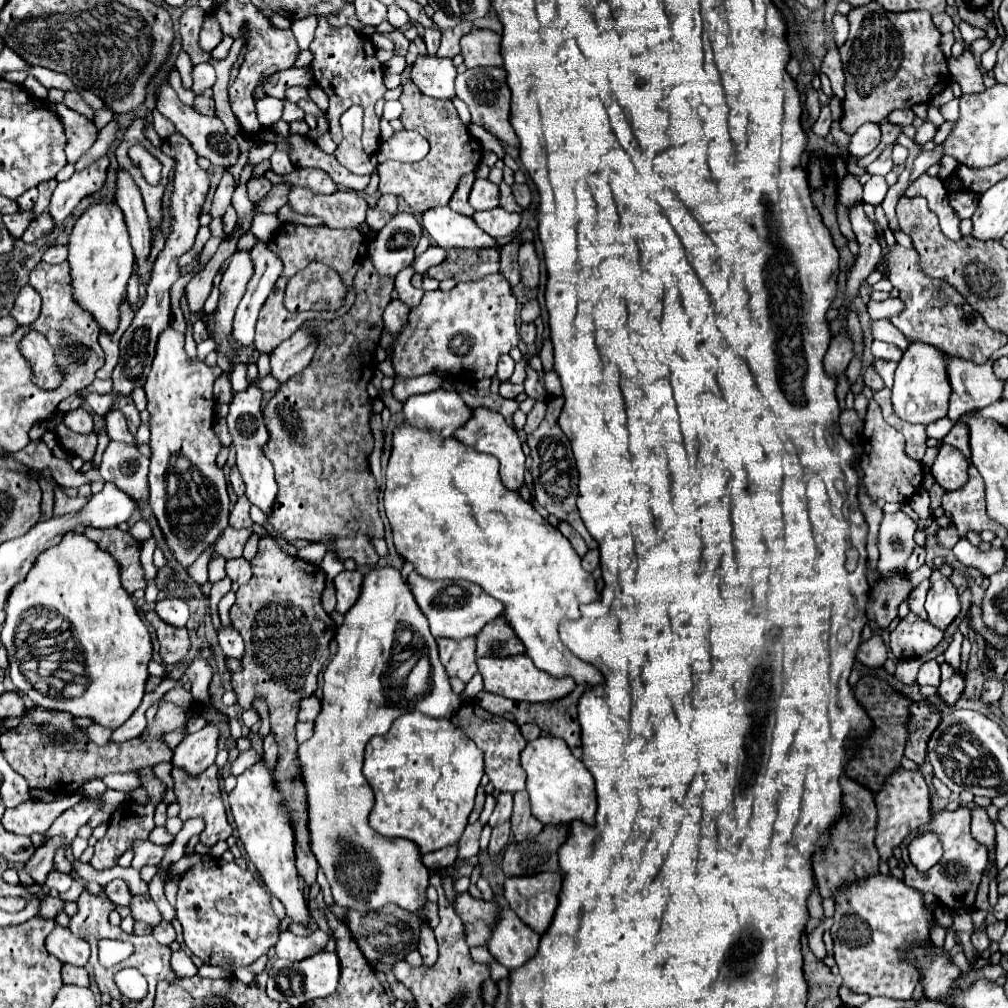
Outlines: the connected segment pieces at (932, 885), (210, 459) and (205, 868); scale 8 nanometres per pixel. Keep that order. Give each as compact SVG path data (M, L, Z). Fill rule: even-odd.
M960 807L956 811L942 811L934 815L934 825L930 825L930 831L934 831L944 847L944 857L926 873L920 873L918 869L914 869L912 861L908 859L908 851L904 853L904 861L906 861L906 869L904 869L904 883L920 889L922 893L932 893L938 899L952 899L958 895L958 905L974 905L974 897L976 897L976 889L978 883L982 879L982 871L988 863L988 851L984 845L980 845L970 831L970 819L972 819L972 807ZM954 859L958 859L958 869Z
M166 327L156 343L156 355L152 361L152 371L148 373L144 391L148 399L148 411L150 411L150 505L158 519L158 525L162 533L166 535L168 547L174 553L174 557L184 565L190 567L198 555L212 545L220 531L228 525L228 513L230 513L230 499L226 493L226 477L222 469L216 465L216 455L220 451L220 441L216 439L212 431L214 421L214 395L212 395L212 383L220 375L220 367L206 367L206 363L188 363L184 353L184 335L176 333L174 329Z
M220 859L200 861L182 875L178 887L176 913L184 927L184 943L202 963L234 971L254 963L276 945L278 919L270 905L270 893L252 871Z

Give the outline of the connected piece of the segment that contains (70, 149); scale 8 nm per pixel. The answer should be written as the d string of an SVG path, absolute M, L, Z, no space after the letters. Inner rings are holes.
M64 101L56 103L56 113L62 119L62 123L66 127L66 135L68 135L68 145L66 145L68 163L74 165L96 141L98 129L96 129L94 121L90 121L84 115L68 109Z

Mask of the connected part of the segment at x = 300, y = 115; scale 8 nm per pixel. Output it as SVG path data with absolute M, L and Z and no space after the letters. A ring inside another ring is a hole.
M286 101L282 119L284 119L284 121L288 121L288 123L292 123L292 121L296 121L296 119L304 119L304 111L302 111L302 109L300 109L296 103L290 103L290 101Z

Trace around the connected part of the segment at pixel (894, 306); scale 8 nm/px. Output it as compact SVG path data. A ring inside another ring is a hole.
M886 299L886 301L870 301L868 313L872 319L890 319L904 311L904 303L900 299Z

